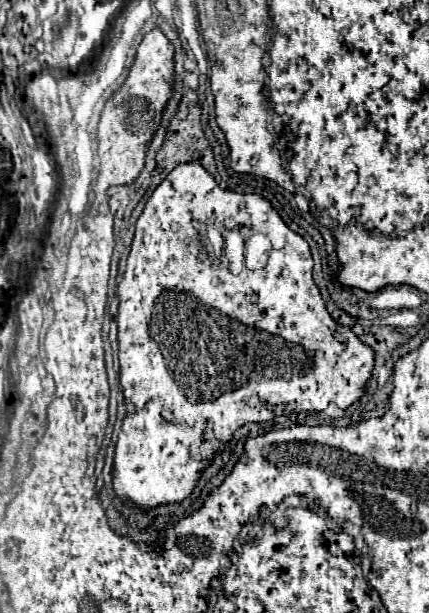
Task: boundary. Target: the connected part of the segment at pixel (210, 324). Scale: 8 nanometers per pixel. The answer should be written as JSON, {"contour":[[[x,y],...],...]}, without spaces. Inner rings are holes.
{"contour":[[[187,162],[179,164],[175,170],[169,172],[169,176],[155,188],[151,198],[147,200],[141,216],[135,224],[135,238],[131,244],[131,252],[127,258],[127,268],[123,274],[123,280],[117,288],[119,294],[119,307],[117,316],[118,325],[118,359],[121,364],[119,380],[123,388],[125,402],[135,404],[137,412],[127,414],[115,444],[115,458],[113,458],[113,490],[121,498],[121,502],[129,508],[139,510],[151,510],[161,504],[177,504],[183,502],[197,486],[203,470],[209,466],[209,460],[217,450],[223,450],[223,446],[233,438],[233,434],[249,422],[269,422],[275,416],[281,414],[293,414],[293,412],[321,412],[331,402],[337,404],[341,410],[349,408],[353,402],[357,402],[365,394],[365,384],[371,378],[375,352],[371,346],[363,344],[349,326],[337,324],[331,314],[327,312],[325,300],[321,298],[321,292],[313,280],[313,258],[309,244],[303,236],[295,234],[279,216],[279,212],[273,208],[273,204],[263,198],[261,194],[239,194],[231,190],[223,190],[215,178],[199,164],[199,162]],[[227,218],[235,220],[235,230],[249,238],[255,234],[261,234],[265,240],[261,244],[253,244],[253,254],[245,254],[245,264],[239,274],[233,274],[229,270],[229,264],[223,264],[223,258],[217,256],[211,248],[211,242],[207,238],[207,230],[213,228],[219,222],[225,222]]]}

